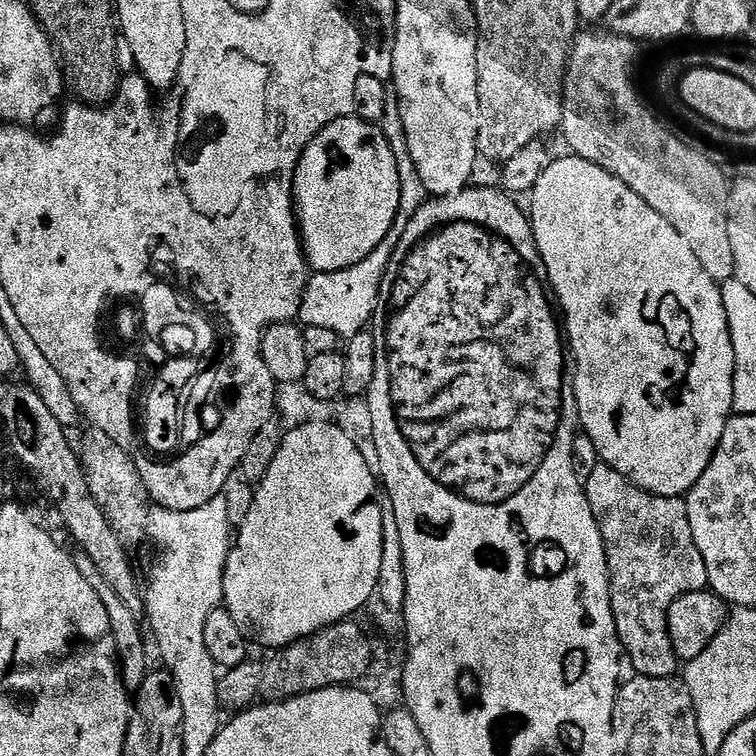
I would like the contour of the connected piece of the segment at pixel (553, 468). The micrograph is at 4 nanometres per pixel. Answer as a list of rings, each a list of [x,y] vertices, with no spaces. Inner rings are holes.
[[[569,412],[568,415],[560,413],[556,420],[556,424],[552,424],[552,440],[548,440],[548,448],[544,448],[540,464],[532,468],[532,476],[528,476],[528,480],[524,480],[524,484],[520,484],[516,492],[508,492],[508,496],[504,496],[504,504],[508,504],[508,516],[516,516],[516,512],[520,512],[520,524],[516,524],[516,528],[520,528],[520,532],[524,532],[528,540],[552,538],[550,522],[566,522],[576,518],[578,524],[580,520],[582,524],[586,524],[588,516],[593,516],[572,460],[574,436],[576,432],[578,434],[580,416],[575,412]]]

